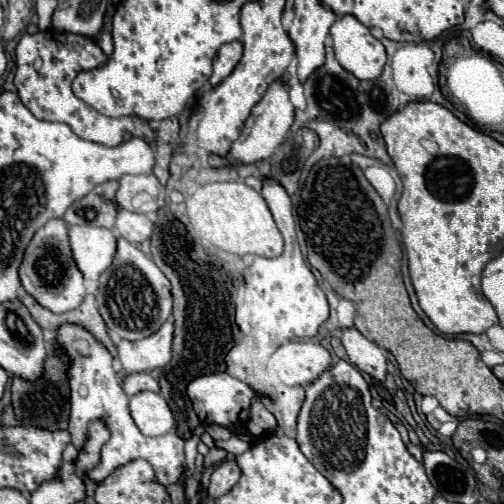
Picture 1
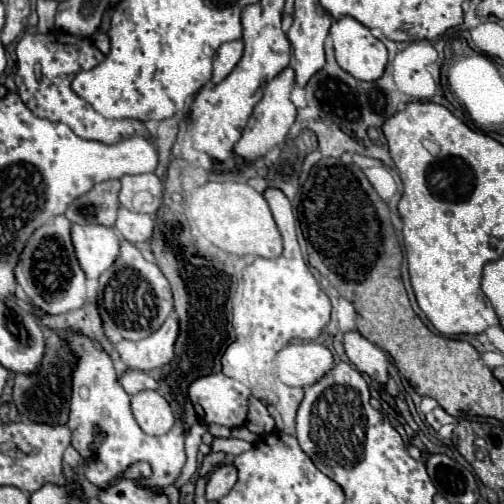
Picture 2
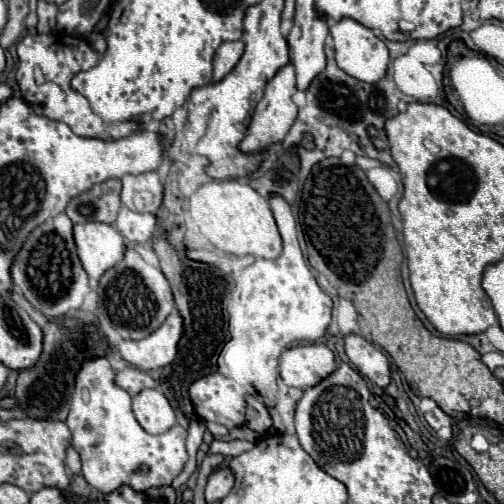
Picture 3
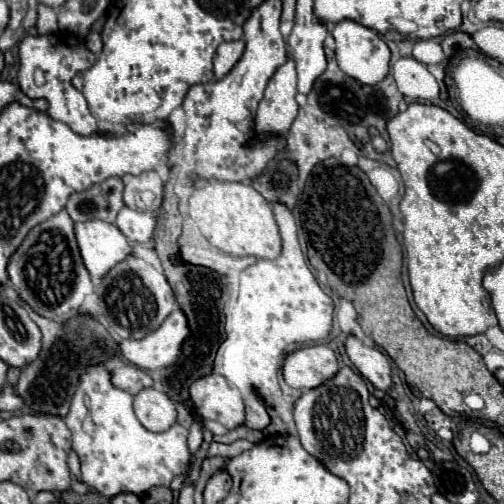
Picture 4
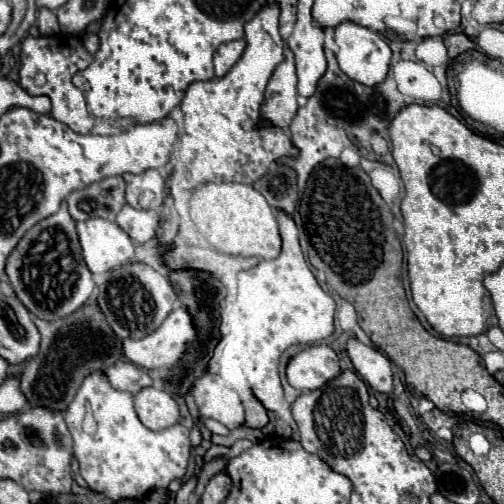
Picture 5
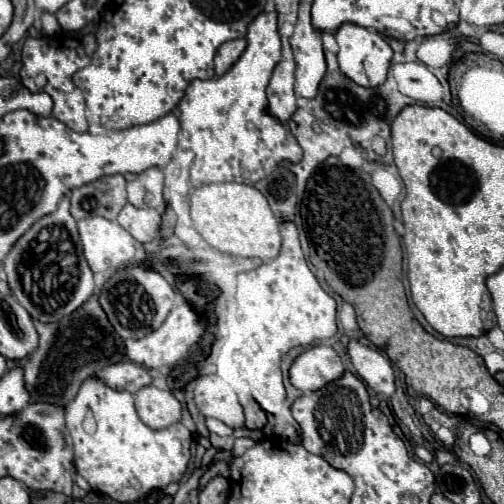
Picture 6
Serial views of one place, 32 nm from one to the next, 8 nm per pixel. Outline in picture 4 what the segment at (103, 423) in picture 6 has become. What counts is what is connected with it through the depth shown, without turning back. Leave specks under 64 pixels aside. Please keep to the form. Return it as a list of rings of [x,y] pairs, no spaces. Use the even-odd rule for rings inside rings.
[[[102,364],[86,368],[64,420],[72,432],[72,450],[82,464],[82,480],[106,498],[124,492],[142,496],[154,486],[170,486],[176,476],[188,470],[188,430],[180,424],[158,434],[146,430],[132,410],[132,394],[114,388],[110,372]],[[86,414],[90,414],[96,424],[90,434],[82,426]]]

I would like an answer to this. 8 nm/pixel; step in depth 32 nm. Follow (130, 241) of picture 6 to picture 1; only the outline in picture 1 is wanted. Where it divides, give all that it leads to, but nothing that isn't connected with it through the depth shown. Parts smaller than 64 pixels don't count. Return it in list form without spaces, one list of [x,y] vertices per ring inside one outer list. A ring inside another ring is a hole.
[[[70,226],[72,254],[86,280],[98,280],[98,276],[112,264],[116,240],[118,236],[106,228]]]

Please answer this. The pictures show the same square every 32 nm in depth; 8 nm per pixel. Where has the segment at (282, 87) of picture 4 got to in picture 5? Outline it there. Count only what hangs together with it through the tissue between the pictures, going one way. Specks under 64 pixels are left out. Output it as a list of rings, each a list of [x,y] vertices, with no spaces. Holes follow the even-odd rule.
[[[284,46],[284,62],[274,70],[268,88],[266,102],[262,106],[262,118],[270,120],[278,128],[288,128],[296,116],[296,70],[294,56],[288,46]]]

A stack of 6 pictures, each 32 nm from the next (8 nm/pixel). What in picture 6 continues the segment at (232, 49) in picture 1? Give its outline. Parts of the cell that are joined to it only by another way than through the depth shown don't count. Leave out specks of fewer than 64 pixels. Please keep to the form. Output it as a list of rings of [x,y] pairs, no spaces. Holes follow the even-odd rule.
[[[236,38],[236,40],[230,40],[230,42],[224,42],[218,52],[216,52],[216,58],[214,58],[214,64],[216,64],[216,76],[222,76],[230,70],[230,66],[240,58],[240,54],[244,52],[246,48],[246,38]]]

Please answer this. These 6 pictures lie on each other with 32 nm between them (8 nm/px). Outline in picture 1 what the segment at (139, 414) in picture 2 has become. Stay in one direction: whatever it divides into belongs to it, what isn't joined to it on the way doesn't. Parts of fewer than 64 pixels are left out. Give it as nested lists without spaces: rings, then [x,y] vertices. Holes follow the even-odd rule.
[[[138,392],[130,398],[130,414],[146,436],[162,436],[172,430],[174,416],[166,400],[156,392]]]

